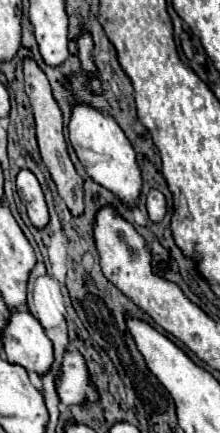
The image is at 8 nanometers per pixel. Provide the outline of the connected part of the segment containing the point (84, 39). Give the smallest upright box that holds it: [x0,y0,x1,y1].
[78,33,96,71]

